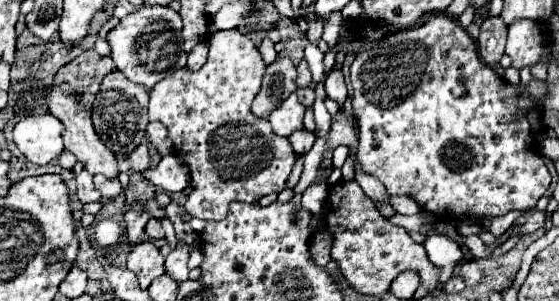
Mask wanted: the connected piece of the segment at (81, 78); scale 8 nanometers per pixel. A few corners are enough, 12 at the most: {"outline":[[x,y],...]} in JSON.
{"outline":[[84,51],[54,77],[48,95],[64,145],[96,175],[118,161],[92,127],[92,101],[116,69]]}

